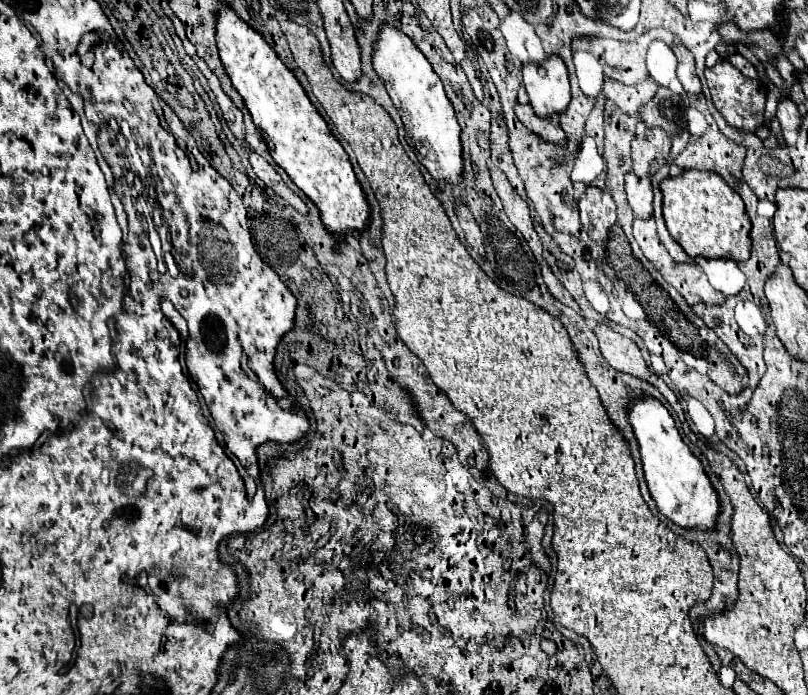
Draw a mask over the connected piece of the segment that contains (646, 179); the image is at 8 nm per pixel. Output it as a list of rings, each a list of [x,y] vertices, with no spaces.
[[[632,171],[626,173],[626,193],[628,193],[628,203],[630,203],[636,217],[650,217],[652,215],[650,175],[636,177]]]

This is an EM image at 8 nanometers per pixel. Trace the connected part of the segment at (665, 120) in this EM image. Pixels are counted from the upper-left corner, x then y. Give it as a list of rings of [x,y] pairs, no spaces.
[[[660,87],[652,101],[640,107],[642,119],[648,127],[666,129],[668,135],[678,135],[686,129],[686,107],[680,95],[666,87]]]

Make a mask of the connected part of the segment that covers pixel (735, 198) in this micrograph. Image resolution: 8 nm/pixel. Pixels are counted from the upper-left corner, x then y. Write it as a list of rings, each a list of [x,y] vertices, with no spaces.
[[[684,171],[678,177],[666,177],[660,183],[664,195],[664,221],[670,235],[690,257],[726,257],[744,261],[750,257],[752,223],[744,211],[744,201],[726,181],[712,171]]]

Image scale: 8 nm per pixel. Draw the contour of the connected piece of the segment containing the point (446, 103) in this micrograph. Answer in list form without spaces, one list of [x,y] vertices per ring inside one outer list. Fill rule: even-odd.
[[[382,27],[374,57],[376,73],[386,83],[386,91],[392,97],[396,109],[402,115],[406,127],[406,141],[414,149],[418,161],[428,169],[434,181],[444,181],[448,185],[458,185],[464,173],[460,125],[456,121],[454,107],[444,93],[440,77],[434,73],[428,59],[416,49],[412,39],[408,39],[400,29]]]

